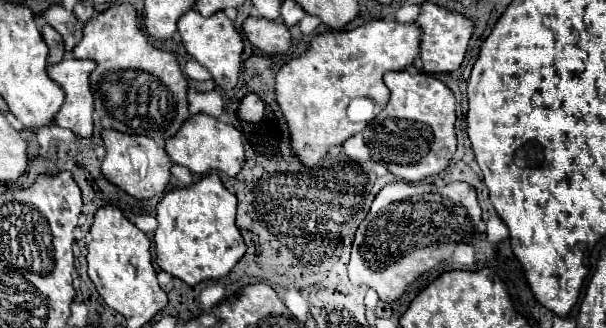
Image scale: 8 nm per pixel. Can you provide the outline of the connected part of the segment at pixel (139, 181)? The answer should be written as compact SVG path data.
M102 130L102 140L106 148L106 158L102 162L102 174L106 180L110 180L118 188L122 188L126 194L138 200L148 200L166 190L170 182L172 160L168 158L166 150L160 148L152 138L130 136L130 134L122 134L116 130Z

